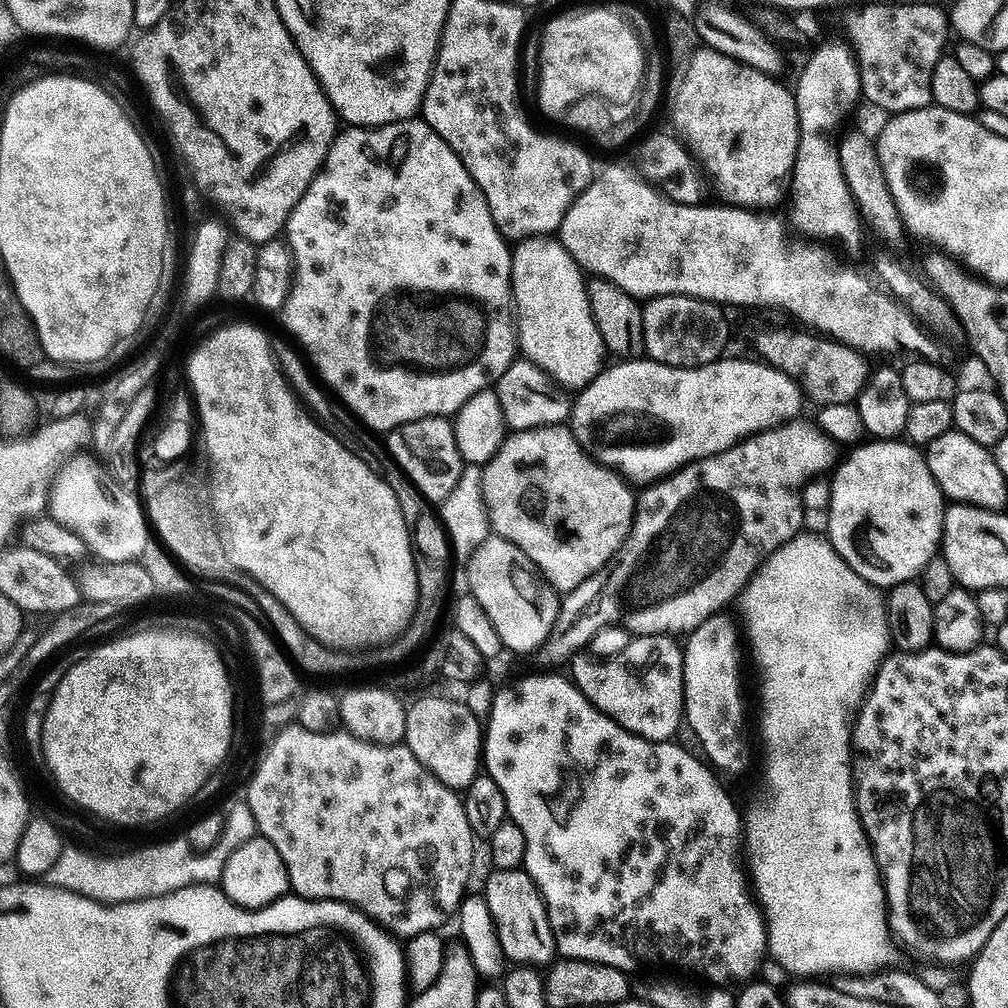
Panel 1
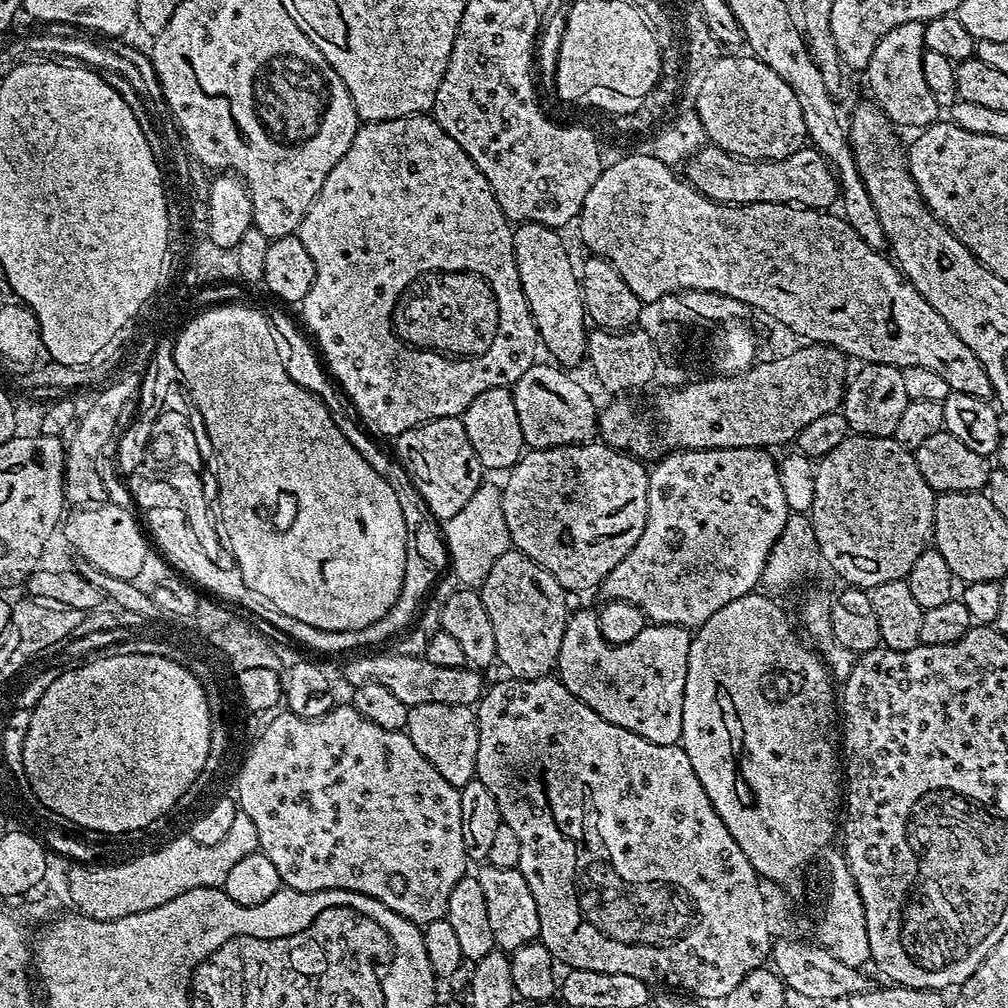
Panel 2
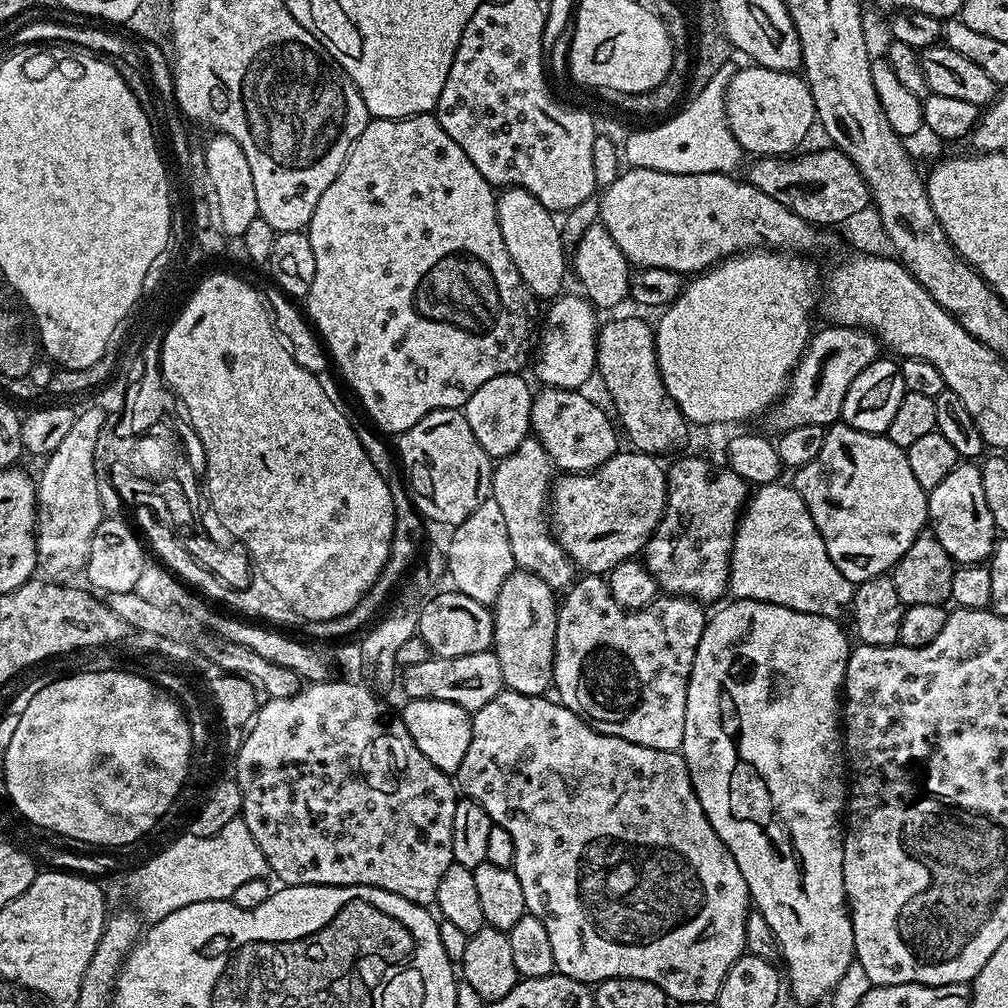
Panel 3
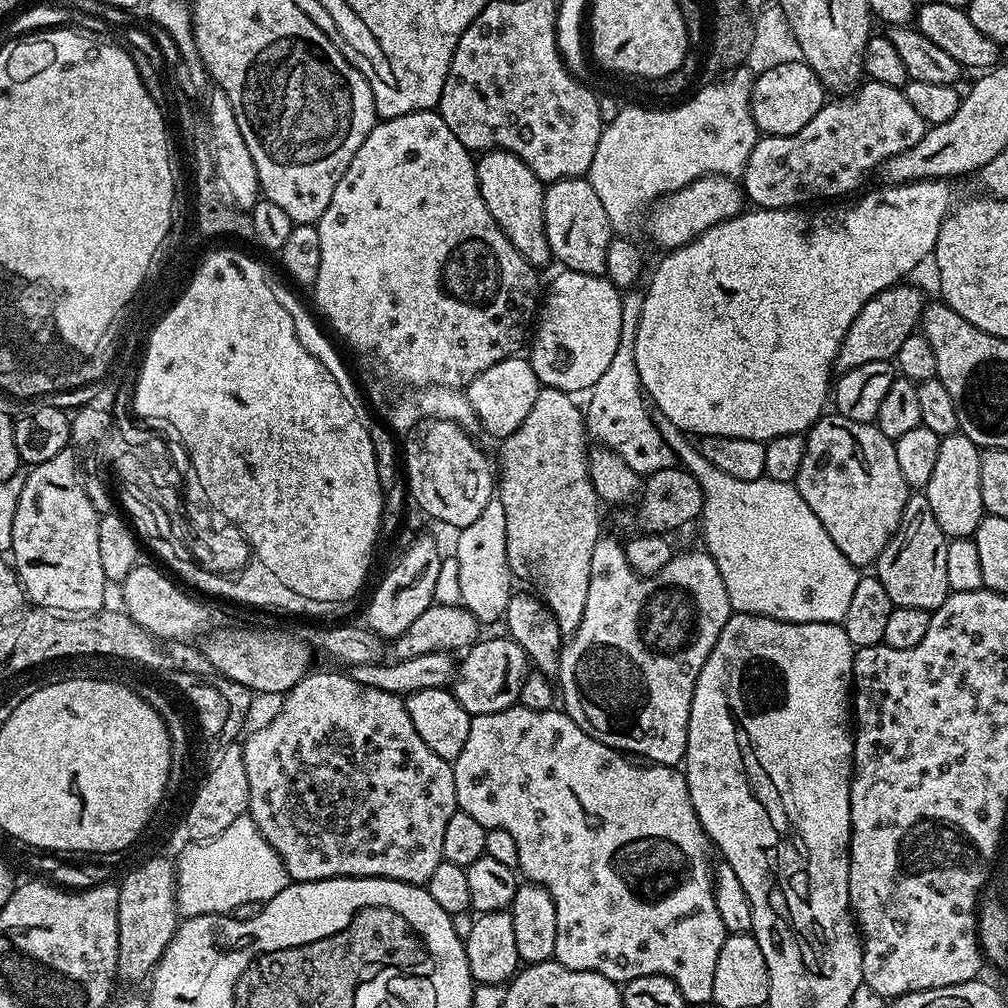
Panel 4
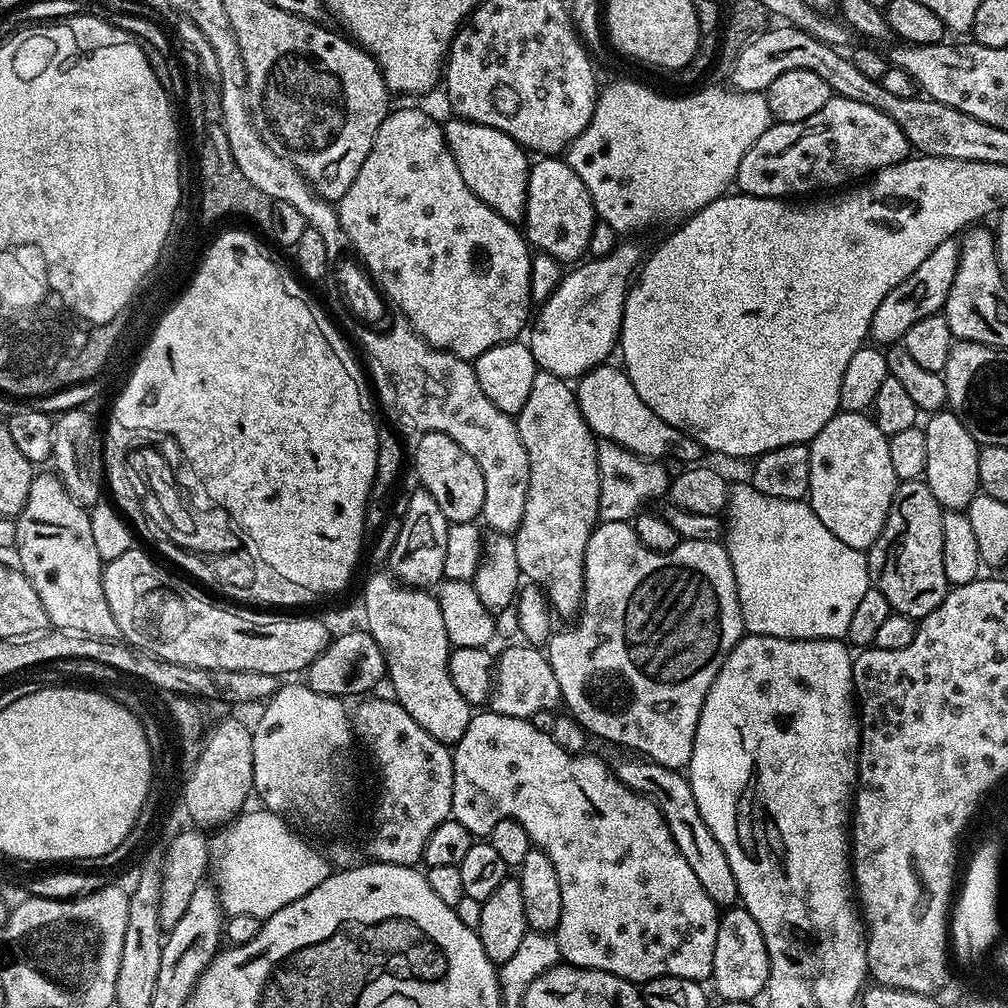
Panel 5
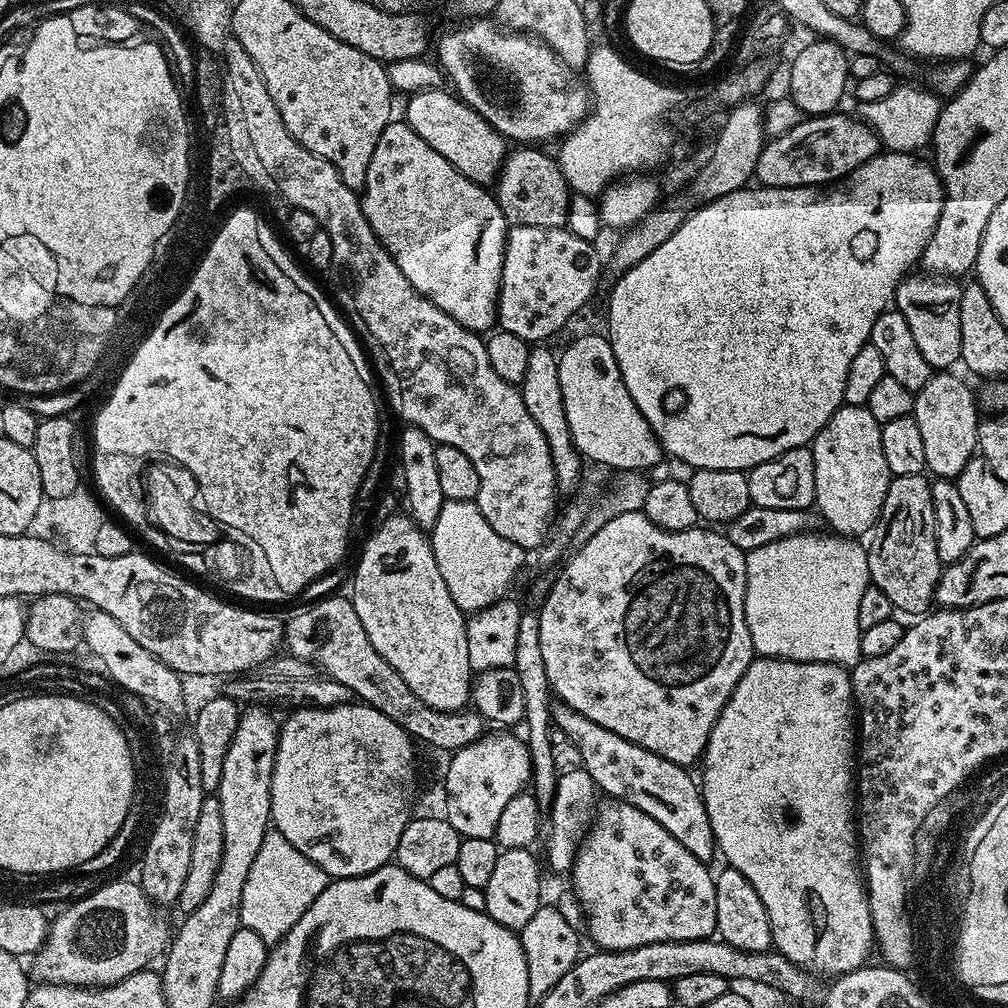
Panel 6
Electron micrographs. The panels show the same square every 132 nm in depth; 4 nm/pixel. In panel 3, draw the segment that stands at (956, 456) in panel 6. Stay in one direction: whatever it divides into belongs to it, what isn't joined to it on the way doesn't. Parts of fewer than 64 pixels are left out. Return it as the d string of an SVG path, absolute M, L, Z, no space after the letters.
M960 462L938 486L928 492L928 519L931 535L942 542L942 550L950 554L957 565L984 564L992 554L998 539L994 517L986 507L986 494L982 494L982 474L972 462Z

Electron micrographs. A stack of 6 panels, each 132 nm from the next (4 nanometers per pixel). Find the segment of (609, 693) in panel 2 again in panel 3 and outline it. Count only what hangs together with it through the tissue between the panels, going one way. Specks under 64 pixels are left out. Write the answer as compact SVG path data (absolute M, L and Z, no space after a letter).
M581 575L563 593L556 613L556 657L552 683L559 703L574 714L583 716L588 725L602 734L626 738L626 742L650 746L650 750L680 752L684 747L690 670L706 623L704 608L699 600L664 594L637 612L627 612L614 602L603 575Z

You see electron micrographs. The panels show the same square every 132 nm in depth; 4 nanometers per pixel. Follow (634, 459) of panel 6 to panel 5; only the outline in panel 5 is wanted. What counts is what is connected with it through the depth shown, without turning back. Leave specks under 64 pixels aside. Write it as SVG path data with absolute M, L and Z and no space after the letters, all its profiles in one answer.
M605 362L597 368L591 368L587 374L579 377L575 385L577 404L582 418L585 419L589 430L600 440L609 440L639 456L647 456L650 460L663 461L663 456L672 460L681 460L681 465L692 466L702 455L700 443L693 436L686 436L682 430L670 426L642 398L638 398L638 390L630 382L628 373L623 367Z

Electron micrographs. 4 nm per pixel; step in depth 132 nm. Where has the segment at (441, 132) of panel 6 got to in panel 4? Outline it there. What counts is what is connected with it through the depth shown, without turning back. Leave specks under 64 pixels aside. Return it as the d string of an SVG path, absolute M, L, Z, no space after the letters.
M488 150L484 157L476 160L476 177L482 190L482 198L486 202L486 210L498 222L502 234L510 238L514 250L526 258L533 266L549 263L552 260L550 242L546 242L546 222L544 221L544 189L545 181L539 180L514 154L503 150Z

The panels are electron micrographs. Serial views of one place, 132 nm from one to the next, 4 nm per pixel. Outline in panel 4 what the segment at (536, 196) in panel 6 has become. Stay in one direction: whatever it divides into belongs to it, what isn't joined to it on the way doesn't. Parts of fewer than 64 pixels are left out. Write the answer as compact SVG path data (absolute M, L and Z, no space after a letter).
M575 176L565 180L551 181L544 189L544 221L546 222L546 242L550 242L552 260L555 263L560 263L560 266L570 272L595 276L603 273L606 266L606 250L614 239L614 233L610 218L606 218L606 209L602 207L598 194L594 194L594 186L590 186L588 179Z

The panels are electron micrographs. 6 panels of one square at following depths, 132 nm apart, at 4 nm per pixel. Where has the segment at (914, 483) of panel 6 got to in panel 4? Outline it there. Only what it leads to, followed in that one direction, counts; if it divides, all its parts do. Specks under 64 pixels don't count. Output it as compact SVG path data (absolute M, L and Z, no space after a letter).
M909 495L902 510L896 533L886 542L874 565L874 575L886 586L893 605L897 608L926 608L934 610L950 594L946 582L946 550L949 537L945 536L934 510L930 510L927 495Z

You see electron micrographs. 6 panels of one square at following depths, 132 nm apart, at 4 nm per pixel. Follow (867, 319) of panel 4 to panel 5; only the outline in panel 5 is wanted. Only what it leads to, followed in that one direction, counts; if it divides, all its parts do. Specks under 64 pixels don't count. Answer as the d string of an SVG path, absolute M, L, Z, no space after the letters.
M955 239L942 242L934 250L930 250L930 255L882 302L878 302L878 310L874 310L872 319L871 339L880 346L891 346L897 342L903 341L906 330L914 326L914 322L920 322L922 318L937 315L943 309L946 298L950 294L950 286L954 284L954 274L958 270L958 258L960 257L960 246Z

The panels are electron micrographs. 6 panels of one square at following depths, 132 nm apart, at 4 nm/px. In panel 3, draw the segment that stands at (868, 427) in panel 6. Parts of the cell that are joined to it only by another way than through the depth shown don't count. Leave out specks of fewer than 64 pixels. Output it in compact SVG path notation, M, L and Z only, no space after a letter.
M837 422L825 431L822 451L818 454L818 458L814 458L814 462L806 466L795 469L794 476L796 476L794 487L806 502L806 510L810 510L810 518L814 518L814 526L818 526L818 534L822 534L822 542L826 542L826 554L830 554L830 562L834 562L834 566L838 566L838 570L842 570L844 577L852 581L853 585L861 584L862 581L875 576L891 573L896 563L902 558L902 554L906 554L906 550L914 546L914 542L922 535L929 523L928 492L922 486L918 486L918 481L914 479L914 474L910 471L907 451L894 446L894 442L890 442L887 435L875 436L869 432L854 430L846 423Z

